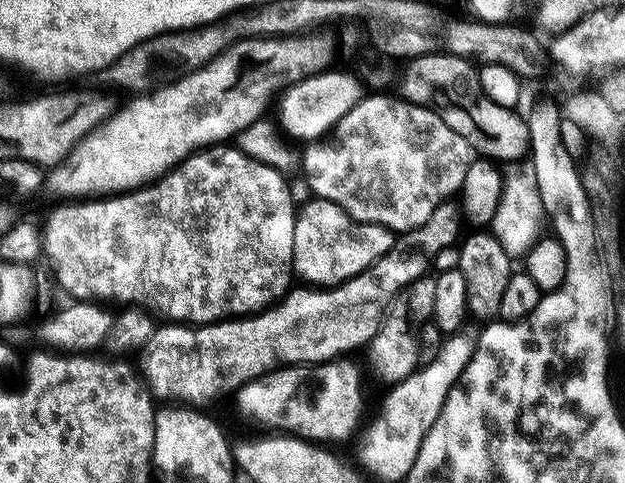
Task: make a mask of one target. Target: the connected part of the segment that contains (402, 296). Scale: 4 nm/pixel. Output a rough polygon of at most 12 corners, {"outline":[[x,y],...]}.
{"outline":[[424,275],[395,296],[365,346],[384,386],[420,364],[417,333],[433,311],[435,277]]}

